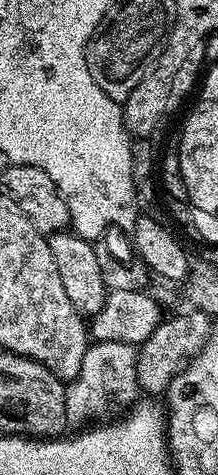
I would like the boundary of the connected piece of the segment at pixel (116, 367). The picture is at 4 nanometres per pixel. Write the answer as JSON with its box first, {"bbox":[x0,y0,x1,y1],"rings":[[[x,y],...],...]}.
{"bbox":[65,340,140,426],"rings":[[[112,340],[88,343],[85,358],[81,358],[79,377],[67,384],[65,406],[68,421],[72,425],[83,426],[88,422],[99,422],[110,417],[115,414],[110,414],[110,412],[115,412],[118,408],[130,409],[137,400],[135,392],[140,391],[137,378],[138,357],[139,354],[134,344],[113,342]]]}

